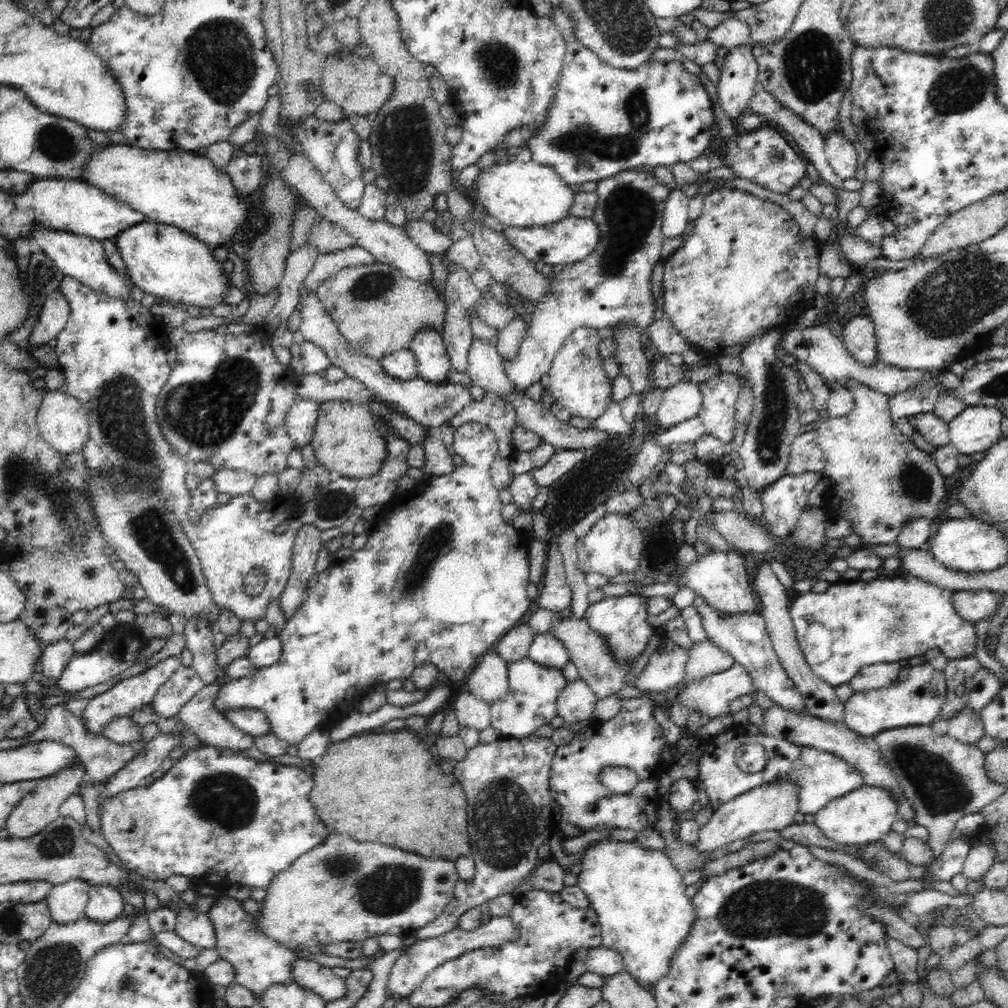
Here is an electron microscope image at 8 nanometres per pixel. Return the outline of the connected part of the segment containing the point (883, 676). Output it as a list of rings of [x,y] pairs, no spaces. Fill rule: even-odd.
[[[899,662],[864,666],[864,668],[860,668],[858,674],[847,684],[850,685],[854,693],[885,688],[891,683],[898,681],[902,668]]]

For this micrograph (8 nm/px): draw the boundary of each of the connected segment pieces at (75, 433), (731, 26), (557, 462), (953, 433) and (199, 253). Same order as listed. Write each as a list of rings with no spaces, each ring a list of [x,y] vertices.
[[[44,391],[41,405],[37,412],[37,427],[41,437],[60,454],[83,453],[89,437],[88,411],[77,398],[58,391]]]
[[[729,17],[711,28],[706,39],[717,48],[731,49],[735,46],[751,45],[750,27],[738,17]]]
[[[557,450],[544,466],[533,468],[531,471],[538,486],[547,487],[556,482],[564,474],[568,474],[585,458],[585,451]]]
[[[967,406],[956,418],[947,422],[949,428],[949,444],[954,445],[959,454],[978,454],[986,452],[1000,439],[1000,422],[1003,414],[992,406]]]
[[[142,220],[116,237],[116,247],[134,286],[157,298],[168,298],[172,304],[211,309],[224,303],[223,294],[229,287],[222,263],[212,255],[213,248],[177,226]]]

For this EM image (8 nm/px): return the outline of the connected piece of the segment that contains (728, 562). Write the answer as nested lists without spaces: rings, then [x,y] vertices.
[[[712,549],[700,555],[675,581],[692,588],[696,594],[702,595],[722,615],[758,612],[759,597],[750,586],[750,578],[744,567],[744,558],[734,551],[723,552]]]

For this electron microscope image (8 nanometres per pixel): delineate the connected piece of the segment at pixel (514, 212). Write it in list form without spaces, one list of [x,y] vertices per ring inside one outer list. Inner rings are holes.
[[[533,160],[520,163],[508,161],[493,164],[480,170],[476,180],[478,198],[473,199],[478,208],[486,209],[489,216],[498,218],[504,227],[526,228],[549,225],[570,216],[574,202],[573,186],[566,185],[554,168]]]

